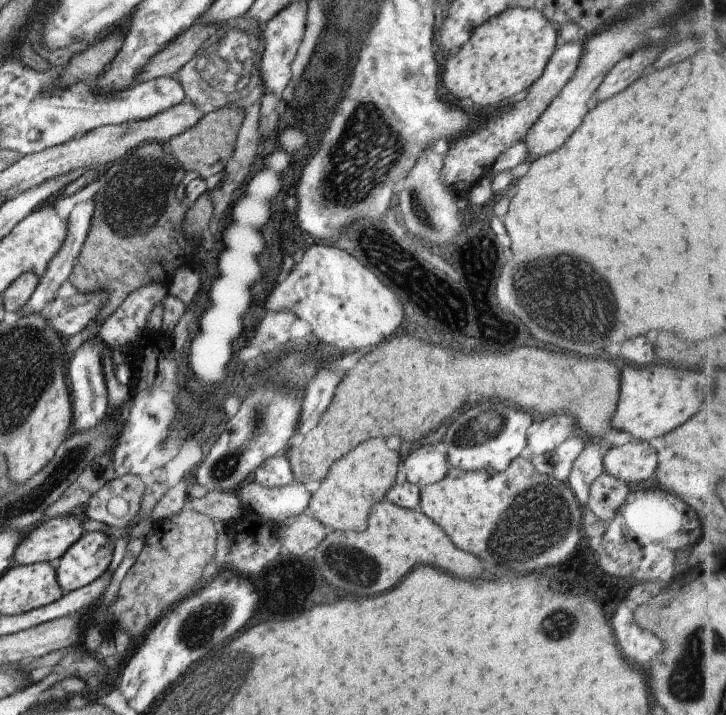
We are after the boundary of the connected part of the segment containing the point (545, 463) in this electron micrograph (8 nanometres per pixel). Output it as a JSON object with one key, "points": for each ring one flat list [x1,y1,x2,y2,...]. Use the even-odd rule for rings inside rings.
{"points":[[571,435,555,451,531,457,536,472,565,482,574,459,581,453,584,443,575,435]]}

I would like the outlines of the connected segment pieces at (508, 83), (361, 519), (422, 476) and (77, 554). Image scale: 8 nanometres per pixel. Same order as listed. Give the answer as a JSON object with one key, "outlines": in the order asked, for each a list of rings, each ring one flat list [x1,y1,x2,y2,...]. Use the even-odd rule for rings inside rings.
{"outlines":[[[508,9,474,29,467,43,447,60,442,82,455,98,469,100,473,108,495,107,535,84,552,58,558,41,551,20,536,9]],[[371,438,355,446,347,456,331,464,327,476,320,482,319,489,308,501,307,514,318,521,326,530,361,533,367,527,367,514,375,502,383,500,385,492,395,482,399,466,399,454,385,446,383,438],[369,492,369,494,367,494],[357,514,357,516,355,516]],[[421,446,405,458,403,468,405,468,403,470,405,478,417,488,423,489,444,478,449,465,446,462,446,456,437,452,433,446]],[[83,532,54,563,57,585,63,592,72,592,90,584,107,570,112,560,114,541,100,532]]]}

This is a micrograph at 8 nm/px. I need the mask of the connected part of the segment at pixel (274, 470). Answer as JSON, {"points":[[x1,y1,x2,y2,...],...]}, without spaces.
{"points":[[283,453,267,458,254,471,250,480,264,488,278,488,294,482,290,463]]}

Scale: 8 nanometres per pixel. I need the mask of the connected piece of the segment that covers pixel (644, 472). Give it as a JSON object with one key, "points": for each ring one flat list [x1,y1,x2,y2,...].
{"points":[[634,441,609,448,602,457,604,472,630,485,643,482,657,472,656,451,647,441]]}

